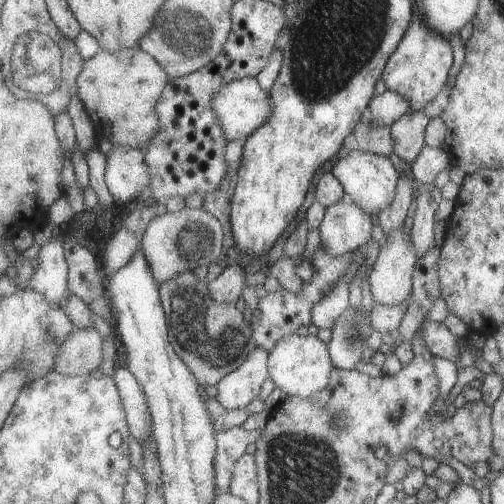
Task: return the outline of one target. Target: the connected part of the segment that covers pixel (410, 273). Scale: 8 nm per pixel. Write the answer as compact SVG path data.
M400 228L396 230L392 235L387 235L384 237L380 244L378 259L370 274L371 292L373 294L373 299L375 303L384 304L389 306L395 306L395 304L401 304L405 302L414 291L414 274L418 266L418 256L415 252L415 245L411 240L411 235L409 240L407 240L407 234L405 230Z

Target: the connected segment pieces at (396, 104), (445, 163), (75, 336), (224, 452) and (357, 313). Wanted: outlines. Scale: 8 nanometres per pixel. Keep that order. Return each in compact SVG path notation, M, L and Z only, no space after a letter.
M392 90L375 95L368 108L367 116L378 127L391 127L411 110L409 101Z
M426 146L411 164L412 174L417 184L432 183L441 170L451 167L450 162L451 156L443 148Z
M95 329L71 332L56 357L54 370L62 375L88 376L103 362L103 336Z
M228 424L228 429L218 434L218 455L215 457L216 488L229 488L232 483L233 473L237 461L247 452L249 444L255 444L262 435L263 430L248 431L243 427Z
M347 307L331 328L330 353L335 364L351 370L363 358L363 348L367 337L376 329L371 327L371 318L358 309Z

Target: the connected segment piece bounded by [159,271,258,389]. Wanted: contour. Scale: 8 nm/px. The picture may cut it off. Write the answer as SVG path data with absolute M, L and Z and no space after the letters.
M189 271L159 285L163 310L170 326L171 344L205 389L218 385L227 375L242 367L258 347L249 314L241 312L235 303L217 302L206 282L206 279L197 280L193 271Z

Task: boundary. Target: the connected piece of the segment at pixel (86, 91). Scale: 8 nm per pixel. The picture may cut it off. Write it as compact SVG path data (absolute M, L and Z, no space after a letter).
M141 47L114 53L99 50L87 59L78 78L78 94L91 115L99 140L106 136L113 144L147 152L160 129L157 106L170 79L162 64Z

